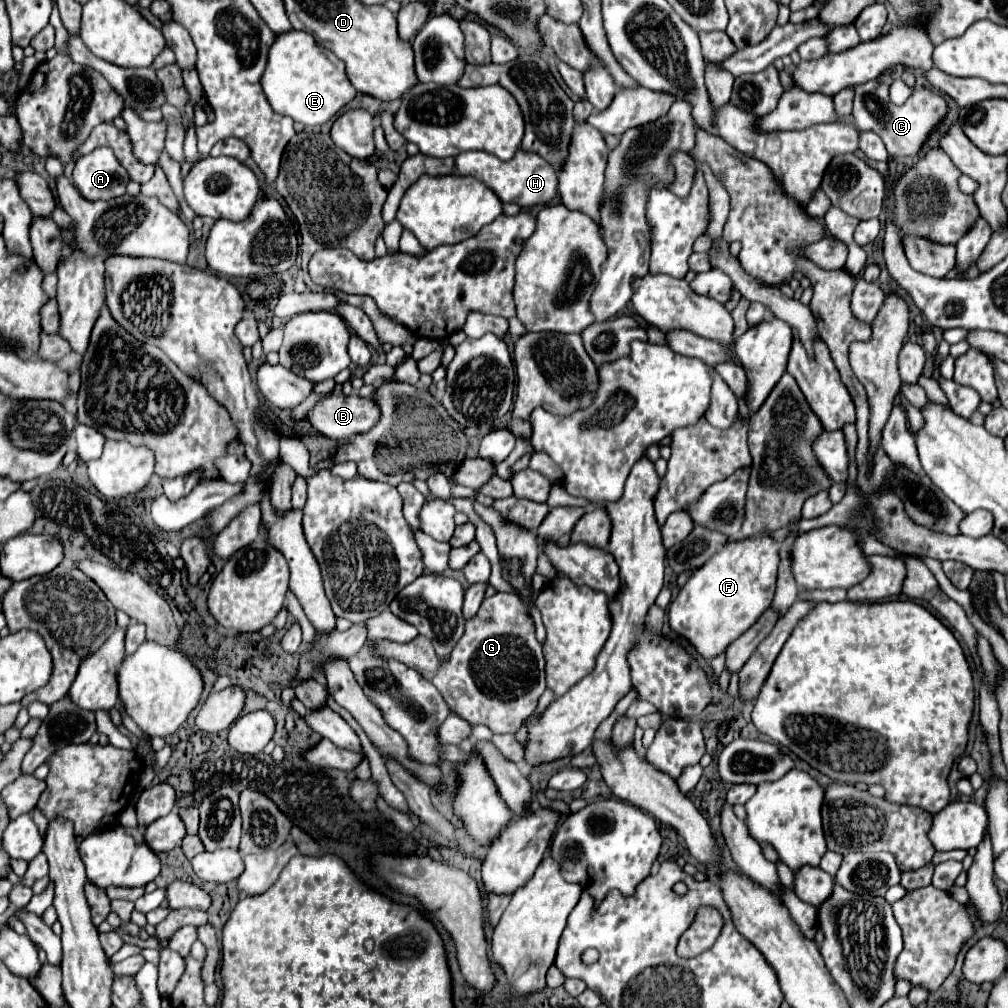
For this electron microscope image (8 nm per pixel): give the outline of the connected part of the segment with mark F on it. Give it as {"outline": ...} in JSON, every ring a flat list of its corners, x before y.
{"outline":[[766,532,726,544,726,548,718,550,704,566,698,568,698,572,690,576,678,598,670,602,670,628,686,638,704,660,724,654,726,648,742,636,742,632,746,632,764,610,770,608,778,564,780,556,776,542,766,536]]}

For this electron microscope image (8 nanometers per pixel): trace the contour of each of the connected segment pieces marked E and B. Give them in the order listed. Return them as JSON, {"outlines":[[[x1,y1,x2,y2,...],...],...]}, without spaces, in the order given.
{"outlines":[[[296,30,280,34,270,46,260,84,270,106,278,114,290,116,304,126,320,126,328,122,356,96,356,88,350,84,342,60,338,60,330,50,318,46,312,36,306,36,306,32]],[[332,394,308,412,306,418,324,436,334,440,350,440,358,434,370,432,374,424,378,424,380,406,370,398]]]}

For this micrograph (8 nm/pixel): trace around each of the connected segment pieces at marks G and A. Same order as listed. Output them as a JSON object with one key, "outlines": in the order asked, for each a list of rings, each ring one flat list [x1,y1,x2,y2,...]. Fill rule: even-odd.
{"outlines":[[[496,592,482,602,482,608,468,620,466,632,448,660,442,660,424,636,416,636,404,644,374,640,372,652,382,660,398,660,420,672,438,688,454,714,470,726,484,724,494,734,514,734,532,716,538,698,546,690,544,654,534,634,534,620,522,600,506,592]],[[96,148,94,152,76,160,72,172,72,184,78,192,90,200,112,200,126,194,130,176,110,148]]]}

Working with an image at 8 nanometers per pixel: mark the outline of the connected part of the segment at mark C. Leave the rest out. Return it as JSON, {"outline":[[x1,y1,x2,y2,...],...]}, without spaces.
{"outline":[[870,80,866,84,854,86,854,102,852,102,852,116,862,132,876,132,884,144,888,154,892,156,914,156,918,154,920,146,932,132,932,128,946,116,948,106,946,100,932,92,932,90,916,90,902,106,894,106,888,100,888,84]]}

